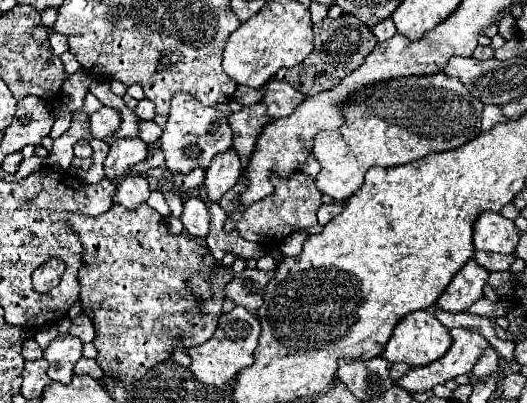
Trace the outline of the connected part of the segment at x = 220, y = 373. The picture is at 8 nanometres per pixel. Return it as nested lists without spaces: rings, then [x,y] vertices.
[[[236,306],[232,312],[222,314],[222,320],[218,320],[218,328],[208,342],[188,350],[188,356],[192,358],[190,372],[202,384],[226,384],[226,382],[234,380],[234,376],[242,368],[252,366],[252,362],[254,362],[252,354],[258,346],[258,336],[260,336],[258,318],[254,314],[250,314],[246,308]]]

